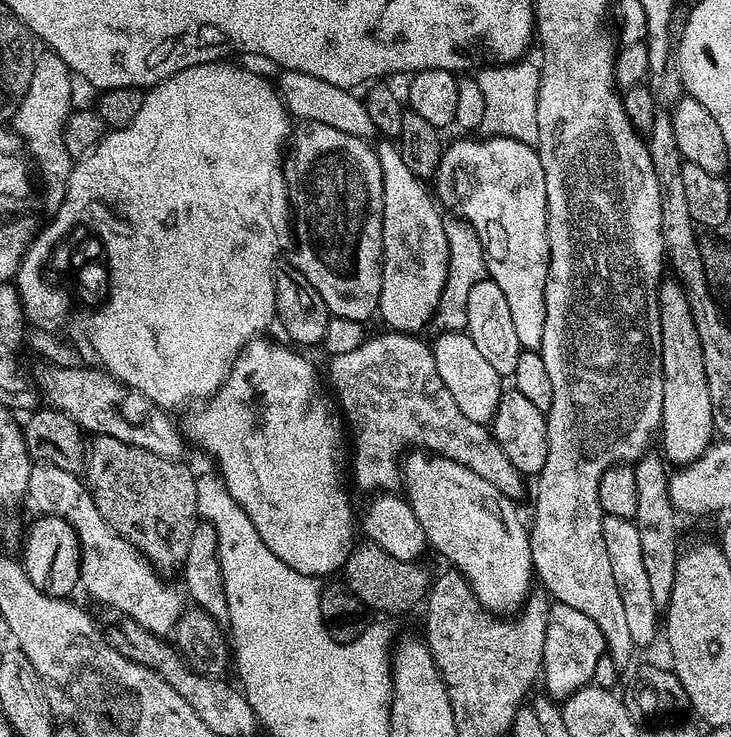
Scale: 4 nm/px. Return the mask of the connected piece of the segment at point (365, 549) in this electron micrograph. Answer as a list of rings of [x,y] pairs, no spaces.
[[[357,543],[346,558],[342,569],[342,580],[348,591],[358,597],[365,609],[376,612],[408,612],[416,603],[427,597],[430,587],[430,575],[423,563],[414,560],[399,560],[377,544]]]

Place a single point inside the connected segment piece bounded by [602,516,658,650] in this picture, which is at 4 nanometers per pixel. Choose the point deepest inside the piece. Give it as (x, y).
(622, 537)

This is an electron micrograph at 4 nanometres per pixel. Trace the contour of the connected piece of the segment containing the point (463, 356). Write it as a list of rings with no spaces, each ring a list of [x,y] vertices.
[[[456,330],[441,331],[444,333],[430,344],[438,378],[450,392],[450,398],[454,398],[454,402],[458,404],[458,410],[462,410],[462,414],[466,414],[470,422],[487,425],[492,415],[496,413],[500,401],[502,378],[490,366],[490,362],[482,358],[482,354],[474,347],[474,342],[469,338],[467,331],[452,331]]]

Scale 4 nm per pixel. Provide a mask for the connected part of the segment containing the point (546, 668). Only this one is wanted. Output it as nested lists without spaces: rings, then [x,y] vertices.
[[[553,603],[552,609],[548,612],[548,620],[543,621],[544,626],[544,663],[542,665],[542,684],[546,689],[547,695],[552,698],[563,698],[569,696],[571,692],[583,688],[585,684],[592,680],[597,661],[605,654],[604,635],[602,630],[594,622],[594,618],[586,618],[586,614],[574,610],[574,606]]]

